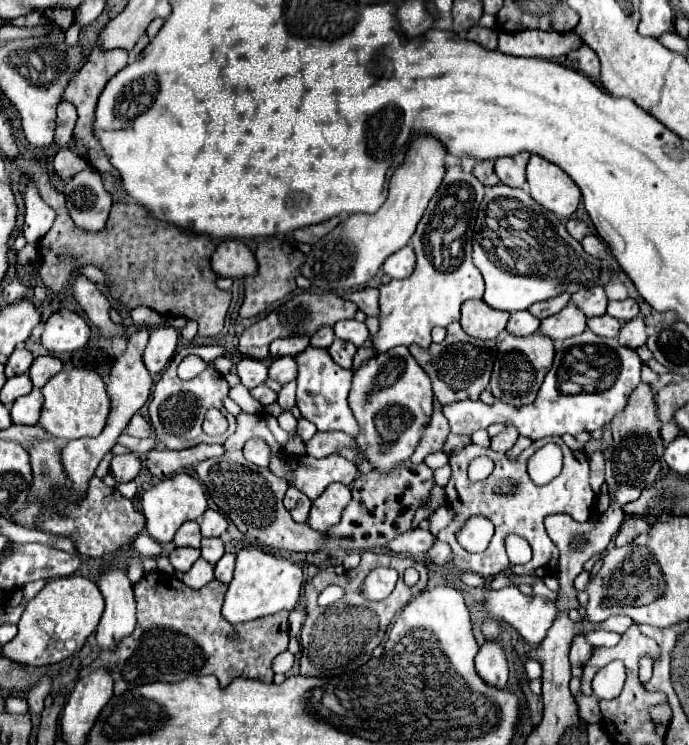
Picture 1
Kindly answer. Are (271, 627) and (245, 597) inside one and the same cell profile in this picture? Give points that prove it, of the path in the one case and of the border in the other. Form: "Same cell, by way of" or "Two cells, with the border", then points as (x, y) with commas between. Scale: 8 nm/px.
Two cells, with the border (232, 624), (249, 623), (249, 621), (257, 621), (257, 619), (269, 616), (270, 614), (276, 614), (276, 612), (281, 612), (282, 610), (289, 611)

